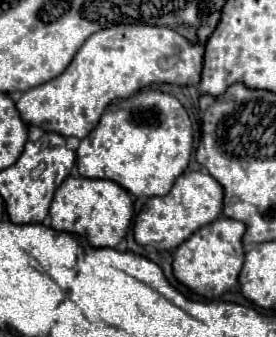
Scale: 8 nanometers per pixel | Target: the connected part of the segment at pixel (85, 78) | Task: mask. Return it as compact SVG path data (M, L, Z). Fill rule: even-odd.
M116 25L90 35L62 75L28 89L16 107L26 125L84 139L114 99L126 99L148 85L196 85L202 73L202 57L204 43L190 43L170 27Z

